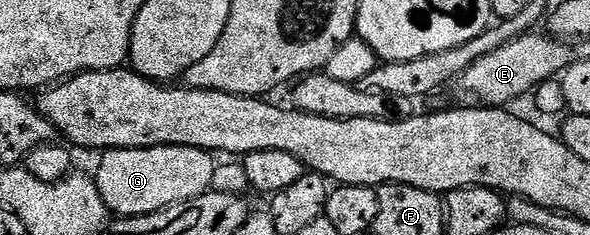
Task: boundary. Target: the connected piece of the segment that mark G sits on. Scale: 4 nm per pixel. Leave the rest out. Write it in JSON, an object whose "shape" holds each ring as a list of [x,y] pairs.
{"shape":[[[154,146],[140,150],[108,150],[102,155],[99,171],[93,174],[101,200],[112,215],[133,218],[141,214],[152,214],[169,208],[178,202],[193,200],[211,190],[211,181],[217,162],[208,151],[188,146]]]}

